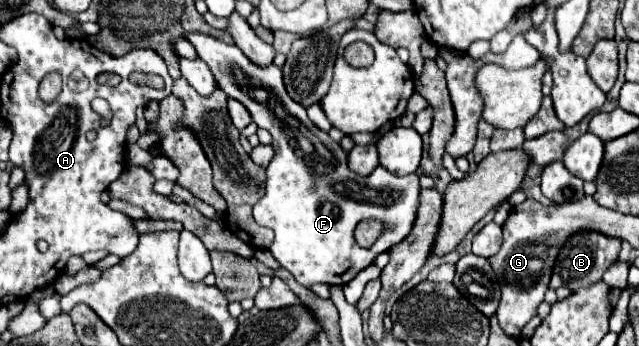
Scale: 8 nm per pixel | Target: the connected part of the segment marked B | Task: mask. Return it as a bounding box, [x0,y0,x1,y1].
[550,231,620,289]

